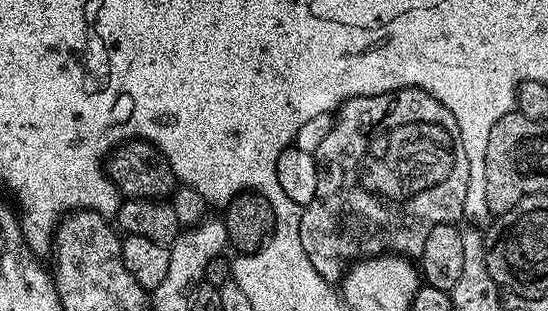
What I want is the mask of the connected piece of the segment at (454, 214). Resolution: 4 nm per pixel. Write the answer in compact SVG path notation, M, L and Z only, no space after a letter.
M396 89L393 93L383 93L373 97L355 97L345 101L335 114L332 130L326 139L322 139L321 146L315 151L316 159L316 190L314 199L300 214L300 234L302 248L314 263L314 269L322 279L336 283L346 272L344 261L363 258L365 255L407 255L409 258L419 258L422 247L426 243L426 235L434 231L439 225L451 225L459 222L464 215L466 203L466 187L468 186L468 164L466 151L462 151L462 139L458 131L458 123L450 111L438 99L434 99L421 89Z

